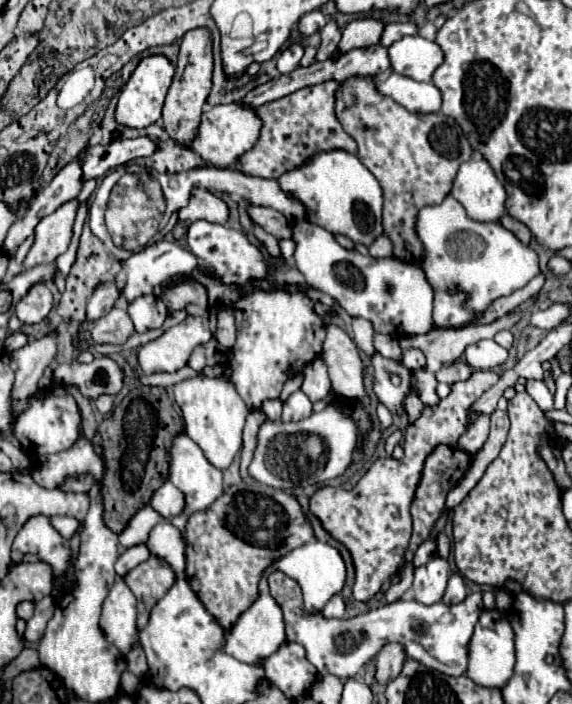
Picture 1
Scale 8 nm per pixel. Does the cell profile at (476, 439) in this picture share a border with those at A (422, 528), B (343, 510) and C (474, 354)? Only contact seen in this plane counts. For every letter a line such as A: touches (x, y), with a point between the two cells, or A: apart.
A: touches (463, 450)
B: touches (460, 436)
C: apart

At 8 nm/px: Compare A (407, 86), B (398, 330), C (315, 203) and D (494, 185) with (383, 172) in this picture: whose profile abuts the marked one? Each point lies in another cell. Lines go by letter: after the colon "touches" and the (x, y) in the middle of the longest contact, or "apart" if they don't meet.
A: touches (400, 103)
B: touches (404, 261)
C: touches (380, 187)
D: touches (458, 170)

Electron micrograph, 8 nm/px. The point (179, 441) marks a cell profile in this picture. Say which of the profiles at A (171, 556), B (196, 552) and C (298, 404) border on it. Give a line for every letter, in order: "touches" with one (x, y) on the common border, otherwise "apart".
A: touches (175, 526)
B: touches (203, 509)
C: apart

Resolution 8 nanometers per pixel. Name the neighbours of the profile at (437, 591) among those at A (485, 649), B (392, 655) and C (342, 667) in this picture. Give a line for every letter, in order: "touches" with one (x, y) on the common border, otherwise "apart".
A: apart
B: apart
C: touches (424, 603)

